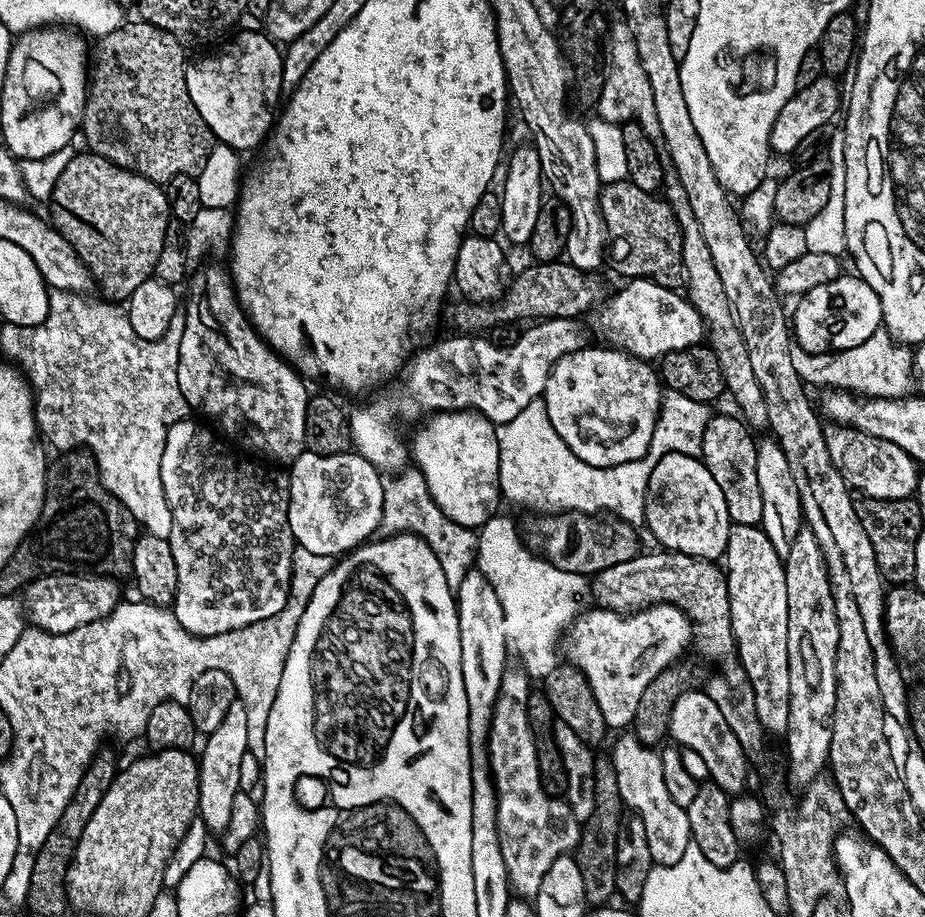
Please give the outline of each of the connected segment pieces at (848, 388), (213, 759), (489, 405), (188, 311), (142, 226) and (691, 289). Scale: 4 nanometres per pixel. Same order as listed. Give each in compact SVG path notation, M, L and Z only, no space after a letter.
M887 330L875 332L873 336L866 338L866 342L841 352L807 352L798 343L793 343L790 350L790 362L794 362L794 370L798 370L805 385L825 384L823 387L828 390L842 388L846 392L862 396L891 397L892 384L899 382L900 371L906 368L905 361L909 356L909 349L903 344L895 343Z
M237 702L226 710L226 718L218 726L218 730L207 733L204 749L198 752L200 766L200 782L198 788L199 818L207 826L209 833L221 834L229 825L230 810L233 799L242 789L238 770L242 770L242 758L249 752L246 734L246 710Z
M572 318L540 320L528 326L533 328L525 327L517 341L508 347L501 347L488 338L452 334L449 340L440 340L433 348L428 348L425 352L418 353L416 357L415 355L411 357L406 368L408 392L418 407L429 408L427 411L432 414L471 409L483 414L491 424L499 426L510 422L510 418L522 414L522 410L526 410L526 406L530 406L532 400L543 397L546 378L550 374L552 364L558 362L558 358L585 347L584 332L576 324L579 323Z
M207 264L200 266L205 268L200 268L197 272L195 269L186 284L188 301L185 304L183 301L182 304L184 329L178 358L178 386L189 409L196 411L197 408L201 417L209 416L217 429L222 428L225 434L222 430L221 433L227 439L232 438L246 446L251 445L266 454L272 454L285 464L290 464L306 450L306 406L310 399L310 391L304 385L307 383L287 360L281 358L256 333L247 312L236 297L236 287L232 284L231 275L225 269L223 272L216 264Z
M77 151L70 158L66 170L62 170L52 191L50 223L58 229L62 238L74 246L78 258L90 270L95 287L105 292L112 302L124 302L142 282L156 271L158 254L162 254L162 242L166 238L166 226L170 219L165 189L157 181L147 180L136 172L126 170L104 156L95 156L90 151Z
M670 176L665 179L664 196L674 210L675 217L678 218L680 229L683 230L682 256L686 288L688 284L686 295L704 319L709 347L714 350L722 369L725 391L729 397L732 396L740 410L739 415L751 429L765 429L768 425L765 396L751 367L745 339L742 338L741 328L737 325L736 316L724 290L722 278L714 265L710 248L706 246L702 232L698 230L697 219L694 218L693 210L690 208L689 199L686 198L685 190L676 177Z

